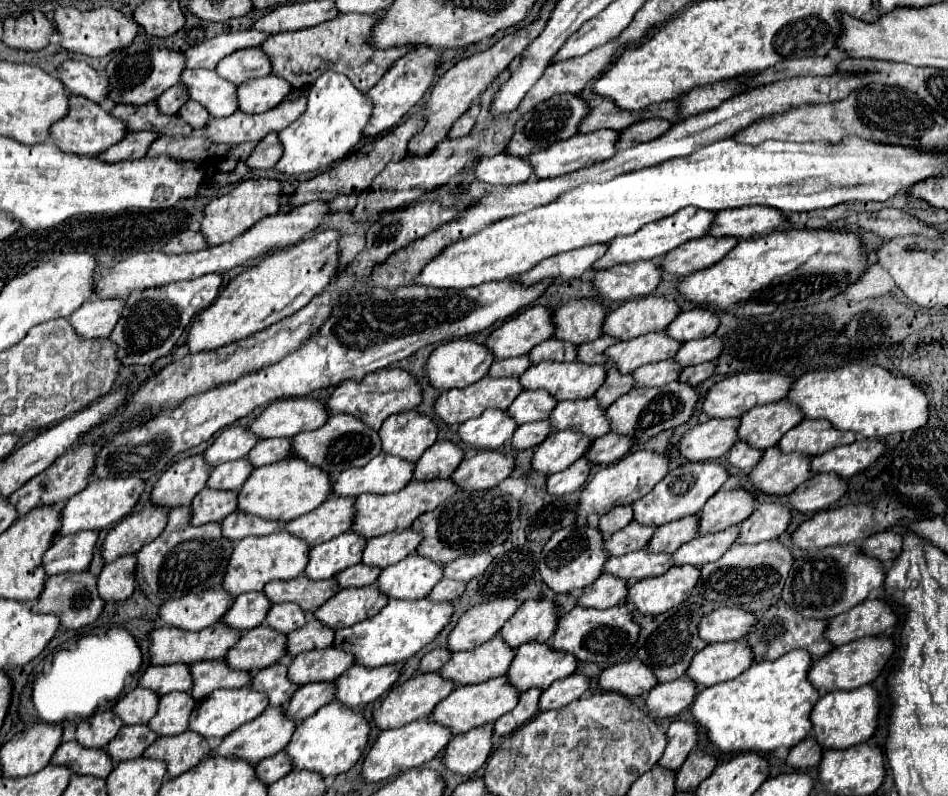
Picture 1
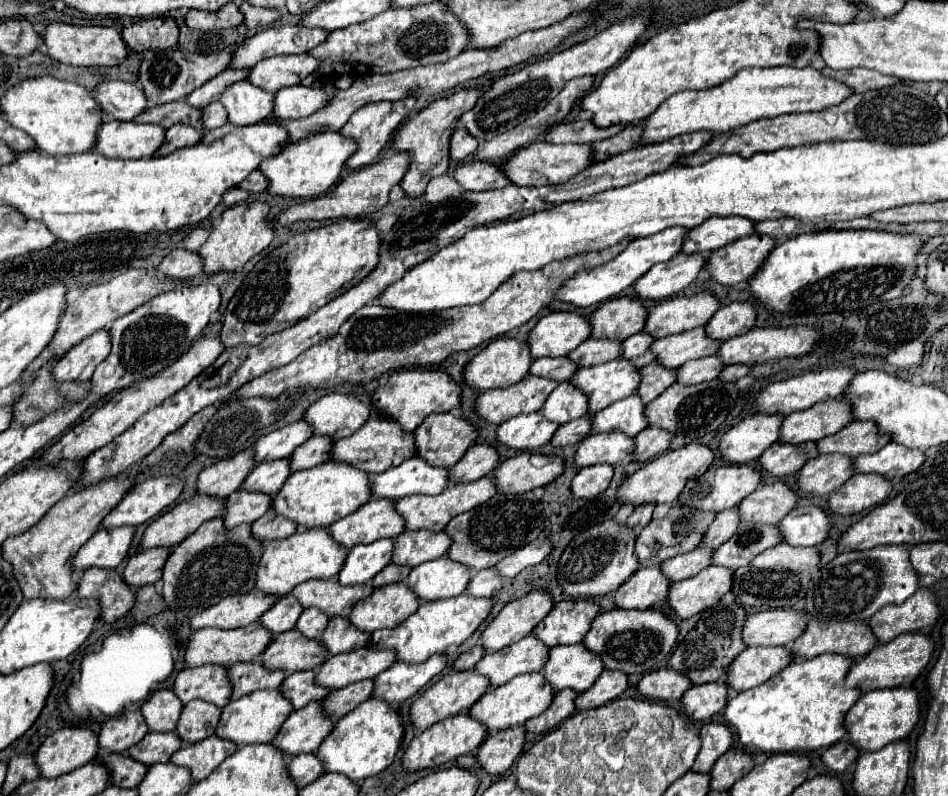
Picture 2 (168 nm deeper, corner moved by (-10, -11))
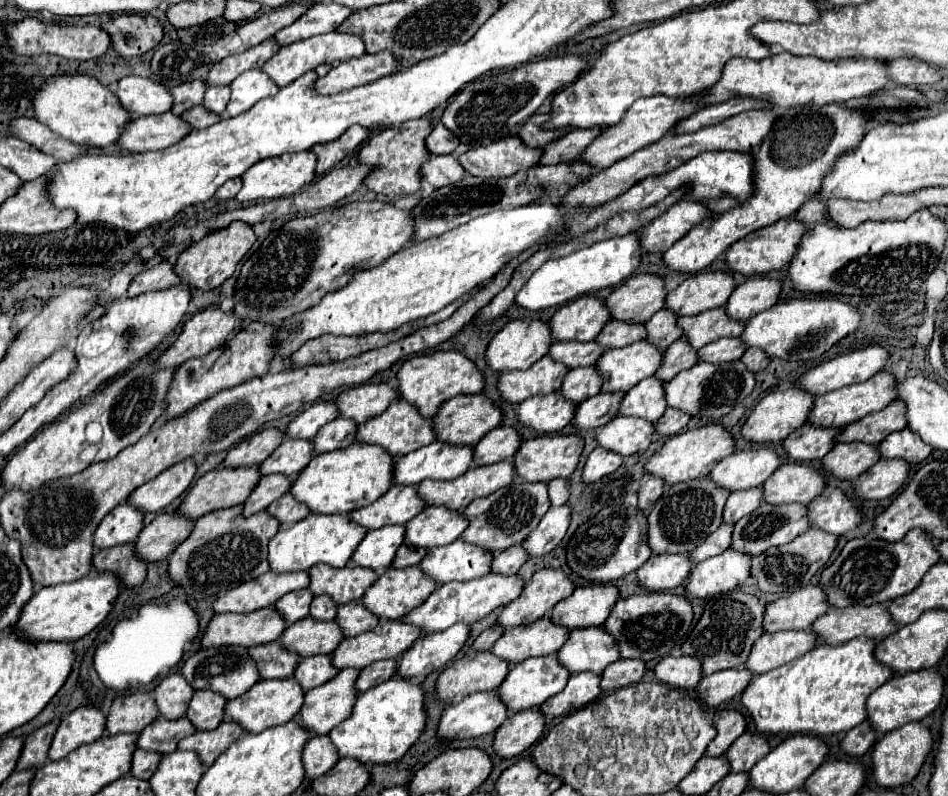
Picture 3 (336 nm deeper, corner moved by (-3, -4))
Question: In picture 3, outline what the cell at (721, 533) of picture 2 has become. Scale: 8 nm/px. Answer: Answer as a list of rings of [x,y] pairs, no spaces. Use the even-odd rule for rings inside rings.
[[[762,487],[746,489],[746,491],[734,491],[724,509],[724,523],[736,523],[738,519],[750,515],[754,509],[758,509],[762,503]]]

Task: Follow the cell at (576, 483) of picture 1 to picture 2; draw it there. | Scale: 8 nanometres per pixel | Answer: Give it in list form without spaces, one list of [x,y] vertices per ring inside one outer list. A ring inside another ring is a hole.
[[[597,464],[589,468],[581,468],[571,482],[571,494],[577,498],[595,498],[597,494],[605,492],[613,478],[613,466]]]

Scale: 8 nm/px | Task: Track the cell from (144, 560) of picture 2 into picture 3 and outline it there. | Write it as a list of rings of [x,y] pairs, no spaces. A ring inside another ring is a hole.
[[[160,513],[150,525],[140,531],[136,553],[148,563],[162,561],[170,553],[174,553],[178,543],[182,543],[190,535],[190,529],[194,529],[194,521],[186,515]]]

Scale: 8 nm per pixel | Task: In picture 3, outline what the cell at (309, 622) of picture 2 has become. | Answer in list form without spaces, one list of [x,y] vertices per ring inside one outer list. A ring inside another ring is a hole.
[[[330,595],[314,597],[310,607],[310,615],[318,621],[332,621],[336,617],[336,611],[338,611],[338,605],[332,601]]]

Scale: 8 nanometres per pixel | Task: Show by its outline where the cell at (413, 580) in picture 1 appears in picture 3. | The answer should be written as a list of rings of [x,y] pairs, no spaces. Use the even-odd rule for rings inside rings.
[[[456,539],[446,547],[430,549],[420,567],[428,577],[442,585],[448,581],[470,581],[488,575],[490,559],[494,559],[494,553],[486,553],[486,549],[478,549],[478,545]]]

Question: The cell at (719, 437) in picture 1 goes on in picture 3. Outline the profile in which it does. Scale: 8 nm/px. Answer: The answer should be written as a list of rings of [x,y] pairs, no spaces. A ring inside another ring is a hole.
[[[798,385],[788,387],[786,391],[774,389],[768,395],[760,399],[760,403],[754,407],[750,417],[746,419],[742,427],[742,437],[746,441],[756,441],[756,443],[772,443],[772,441],[782,441],[782,437],[788,437],[794,429],[802,427],[808,417],[810,409],[814,409],[814,397],[812,393],[806,393],[806,389],[798,389]]]

